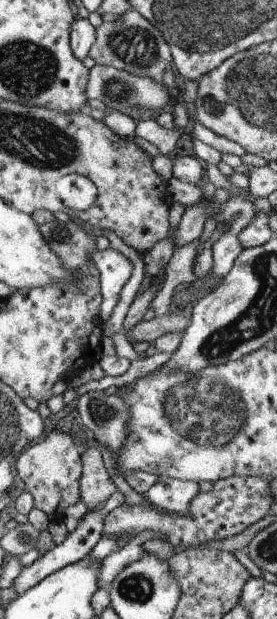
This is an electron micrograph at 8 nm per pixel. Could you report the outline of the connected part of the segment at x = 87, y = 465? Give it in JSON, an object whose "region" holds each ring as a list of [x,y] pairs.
{"region":[[[90,439],[80,447],[80,478],[78,490],[88,510],[101,510],[106,499],[115,492],[116,486],[106,474],[100,450]]]}

